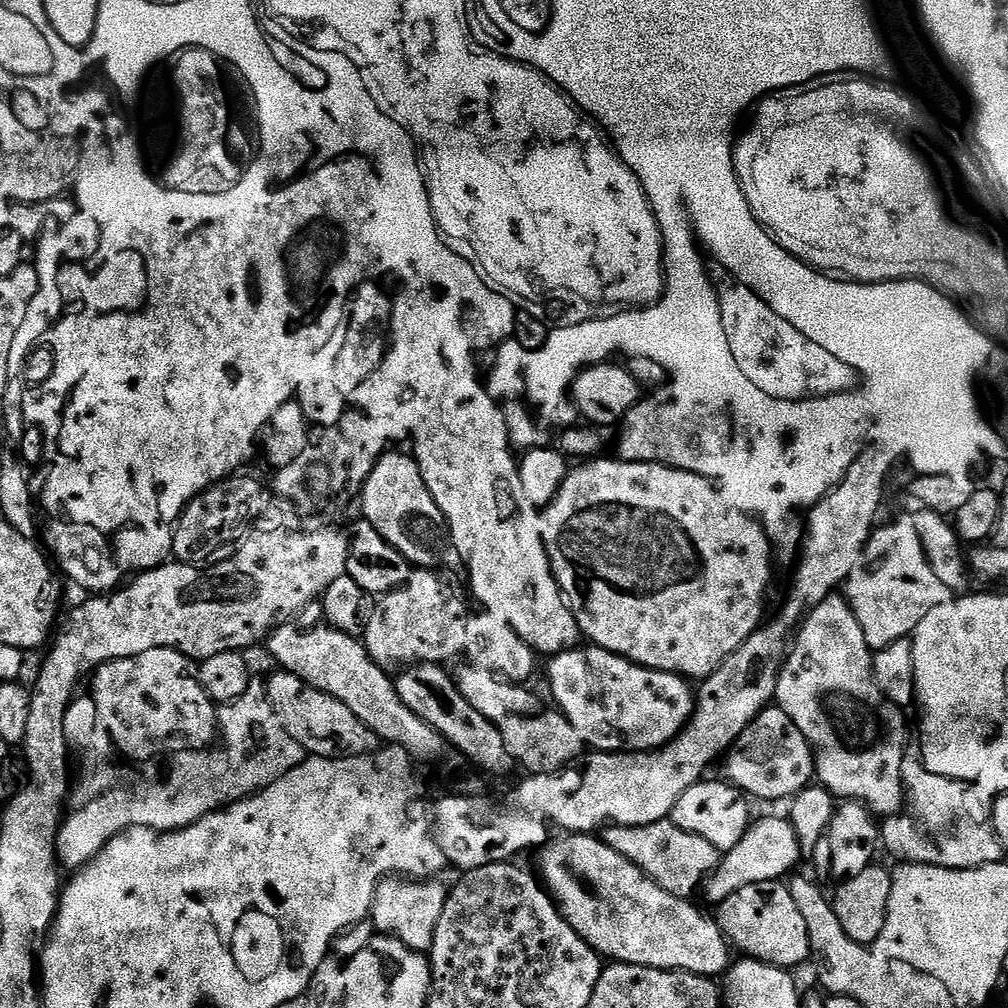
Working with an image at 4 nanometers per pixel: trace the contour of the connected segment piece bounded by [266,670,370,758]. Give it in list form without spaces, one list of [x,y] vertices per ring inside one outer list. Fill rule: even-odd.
[[[276,670],[269,680],[266,680],[266,699],[272,705],[277,720],[304,747],[305,753],[314,756],[339,757],[341,754],[352,754],[357,751],[359,744],[370,739],[368,727],[352,713],[350,706],[338,702],[330,694],[312,688],[302,678],[293,672]]]

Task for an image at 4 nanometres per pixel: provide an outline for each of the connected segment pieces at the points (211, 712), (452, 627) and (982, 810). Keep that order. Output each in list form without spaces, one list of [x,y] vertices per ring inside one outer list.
[[[159,648],[158,650],[146,650],[146,654],[138,654],[134,658],[122,658],[121,660],[112,660],[109,664],[101,664],[95,669],[96,677],[92,680],[92,692],[90,699],[96,704],[96,716],[105,716],[107,720],[107,729],[112,739],[115,751],[117,753],[129,756],[130,759],[136,760],[139,756],[156,756],[159,752],[168,752],[167,754],[175,754],[177,752],[187,752],[189,750],[199,749],[208,740],[208,736],[214,736],[218,730],[218,708],[213,700],[206,694],[206,690],[202,690],[199,679],[190,669],[190,661],[187,656],[180,652],[175,652],[169,648]]]
[[[412,570],[401,588],[386,592],[375,601],[362,643],[368,656],[385,670],[403,669],[409,664],[439,664],[461,655],[466,642],[470,609],[464,600],[432,570]]]
[[[919,750],[905,751],[904,754],[904,791],[906,810],[889,816],[882,824],[882,844],[889,848],[896,860],[909,864],[931,864],[942,868],[980,868],[983,864],[995,864],[1001,859],[1002,845],[992,826],[992,807],[1001,795],[988,784],[971,784],[966,780],[951,780],[934,774],[924,764],[924,756]]]

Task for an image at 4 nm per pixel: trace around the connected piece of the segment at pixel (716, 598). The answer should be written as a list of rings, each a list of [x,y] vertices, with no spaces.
[[[619,458],[598,459],[581,463],[584,464],[581,468],[573,467],[561,482],[556,496],[539,513],[544,550],[560,587],[560,593],[564,595],[569,610],[574,614],[581,633],[587,639],[589,636],[592,639],[589,641],[595,647],[625,656],[630,662],[641,664],[644,668],[672,672],[689,682],[702,682],[707,676],[717,672],[722,662],[726,662],[726,658],[730,658],[730,654],[734,654],[738,646],[745,644],[765,619],[764,595],[767,594],[768,583],[772,580],[772,560],[774,564],[772,541],[768,539],[764,525],[755,515],[736,516],[736,506],[727,504],[720,497],[721,489],[704,476],[684,472],[681,468],[667,468],[665,464],[629,464]]]

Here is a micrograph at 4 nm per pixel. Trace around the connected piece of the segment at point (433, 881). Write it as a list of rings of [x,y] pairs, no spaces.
[[[384,878],[372,894],[370,923],[377,933],[393,936],[415,952],[427,953],[434,942],[434,930],[449,894],[436,878]]]

